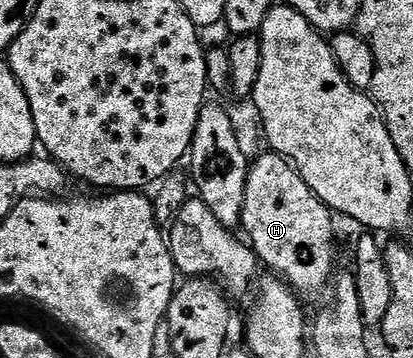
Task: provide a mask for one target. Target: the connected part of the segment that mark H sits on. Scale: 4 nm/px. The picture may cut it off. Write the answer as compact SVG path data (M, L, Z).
M272 152L252 159L240 229L245 230L244 237L260 265L288 282L302 299L319 297L334 281L337 234L333 231L333 221L333 211L311 192L311 188L307 188L303 176L299 176L287 159Z

